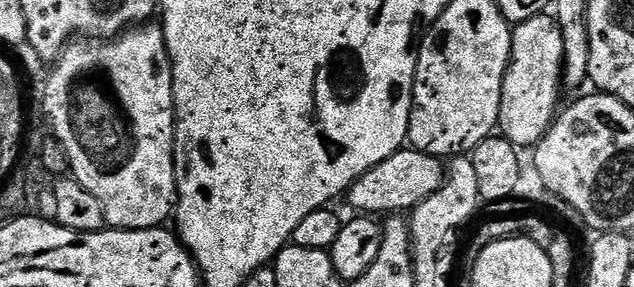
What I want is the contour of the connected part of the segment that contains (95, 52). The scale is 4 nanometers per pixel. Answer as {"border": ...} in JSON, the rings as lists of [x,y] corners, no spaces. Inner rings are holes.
{"border":[[[141,25],[129,29],[123,35],[107,41],[73,41],[64,48],[56,67],[48,75],[44,83],[44,111],[52,122],[52,131],[56,134],[55,142],[64,148],[68,159],[71,178],[77,179],[86,189],[86,193],[94,193],[98,197],[98,205],[102,205],[105,224],[117,231],[133,231],[134,229],[150,229],[158,227],[173,218],[178,194],[176,191],[176,106],[174,105],[174,81],[172,80],[172,62],[166,45],[163,26]]]}

